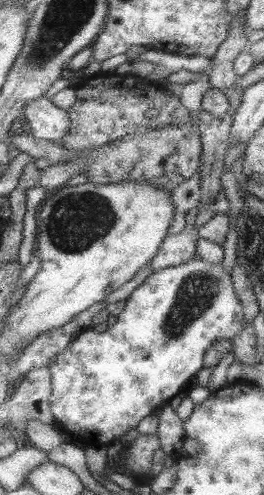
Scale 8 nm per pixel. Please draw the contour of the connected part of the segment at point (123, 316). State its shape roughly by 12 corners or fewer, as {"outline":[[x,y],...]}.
{"outline":[[153,272],[106,332],[50,365],[57,425],[89,447],[193,385],[248,326],[232,274]]}

